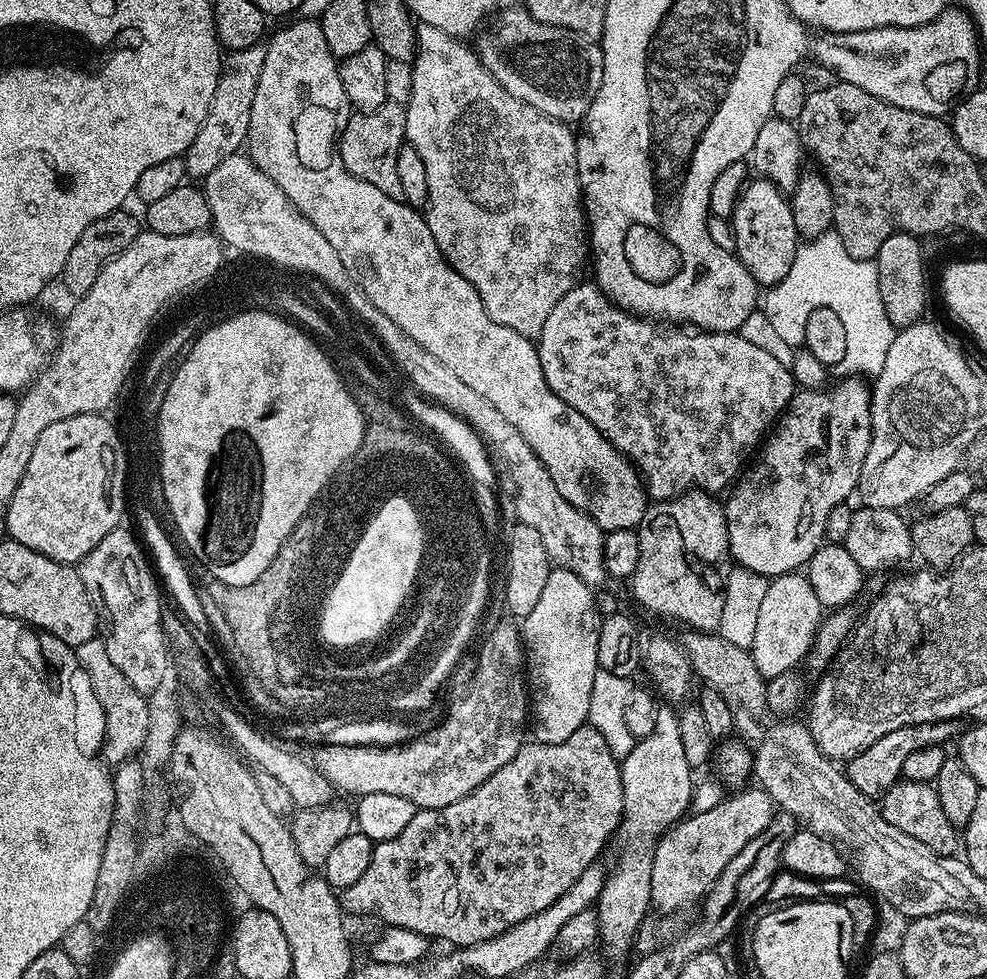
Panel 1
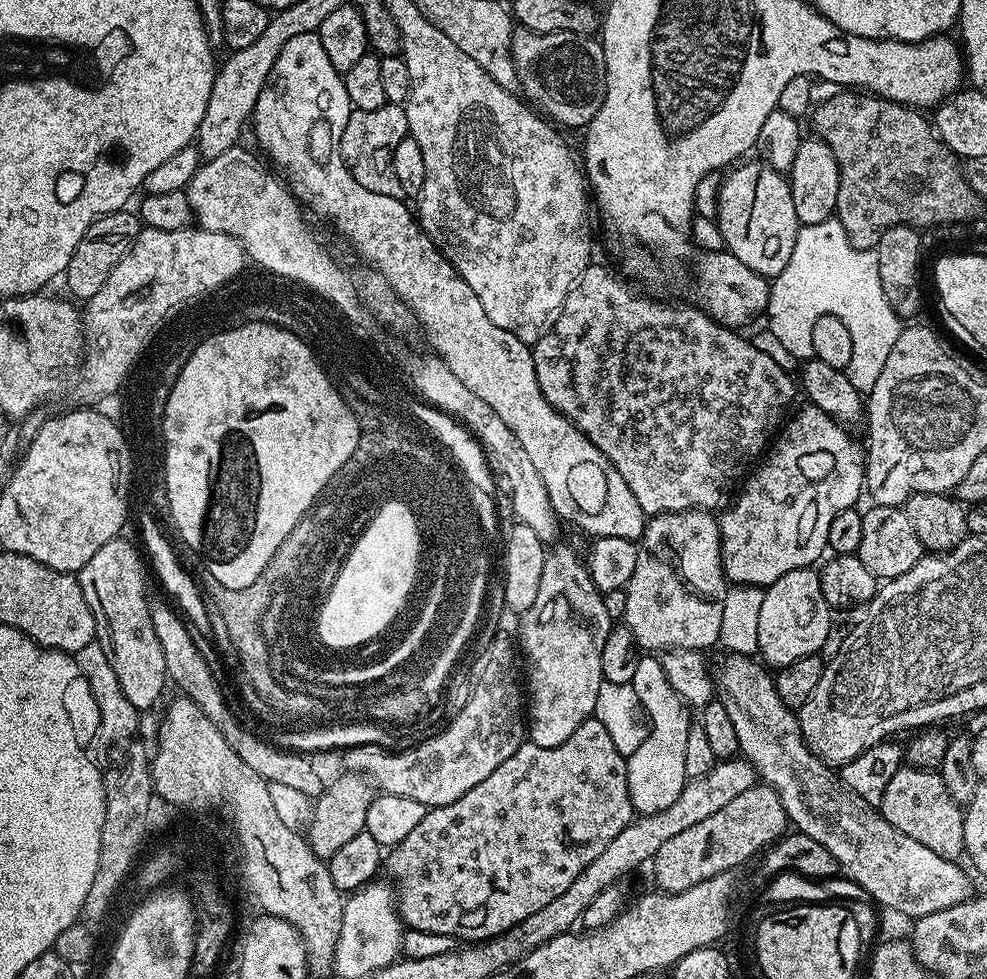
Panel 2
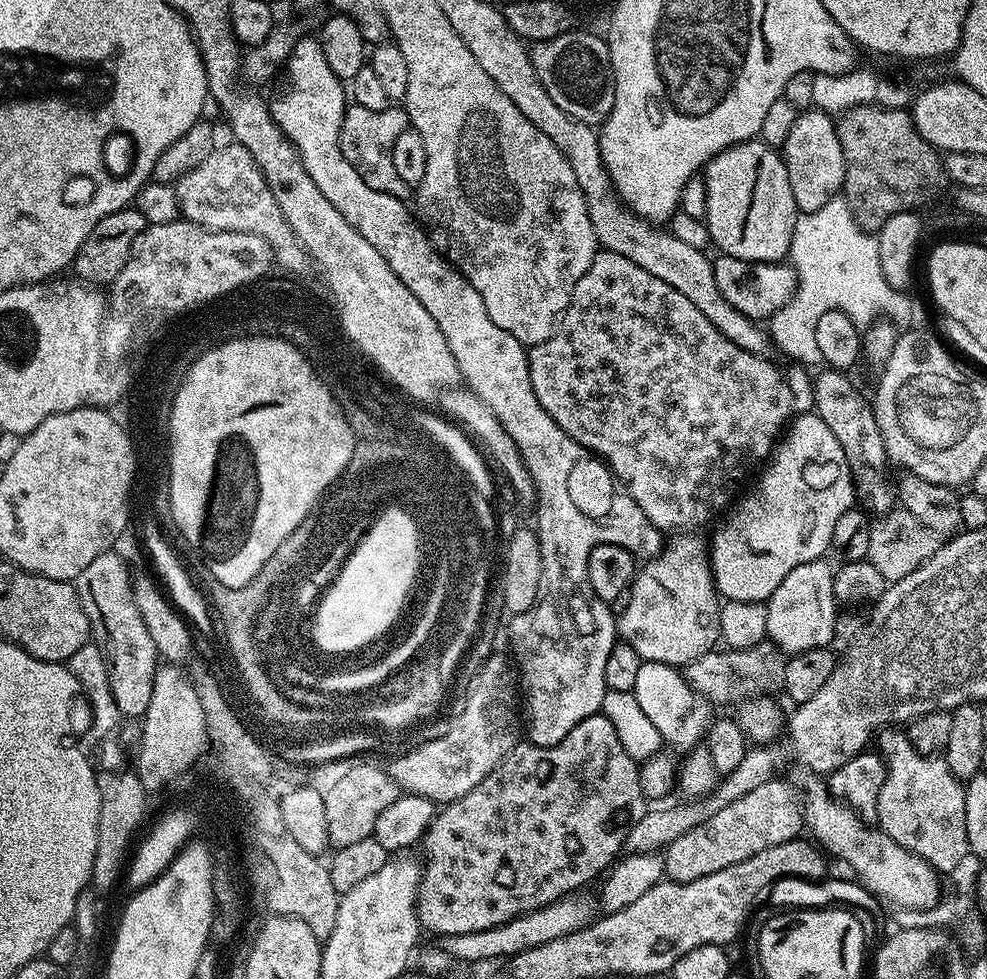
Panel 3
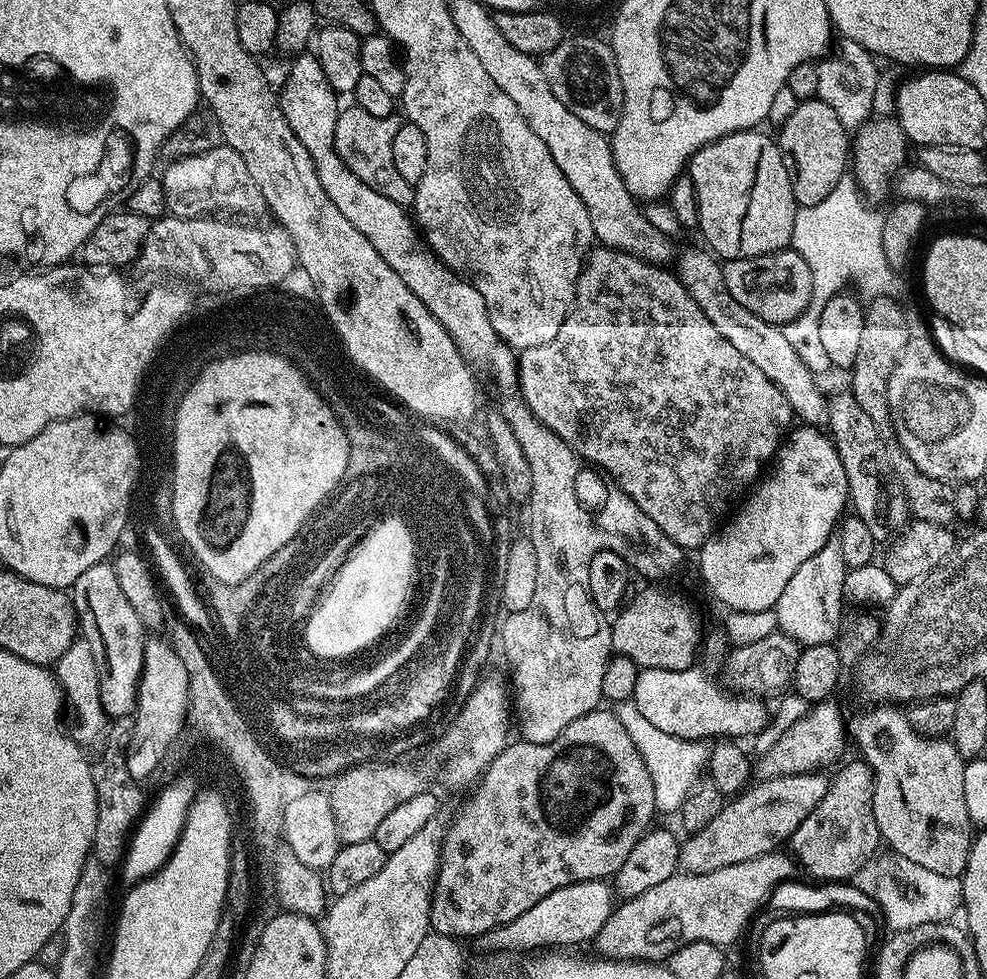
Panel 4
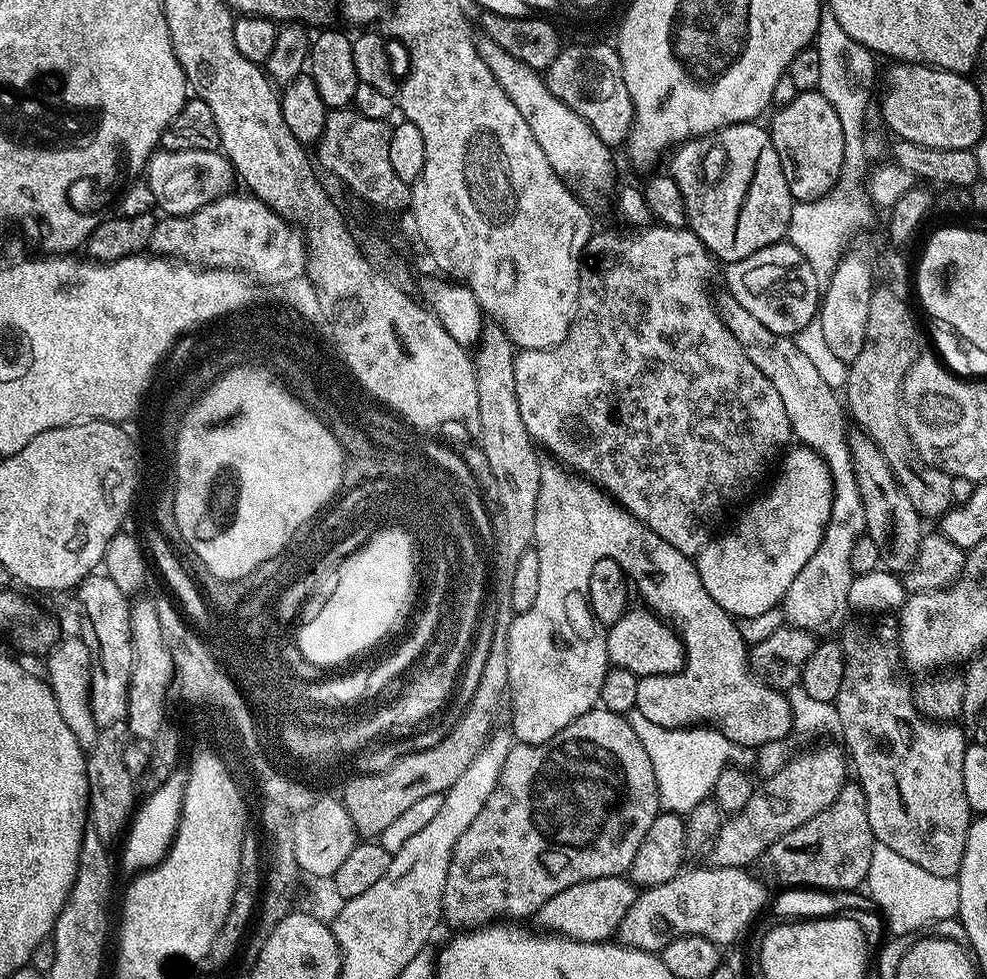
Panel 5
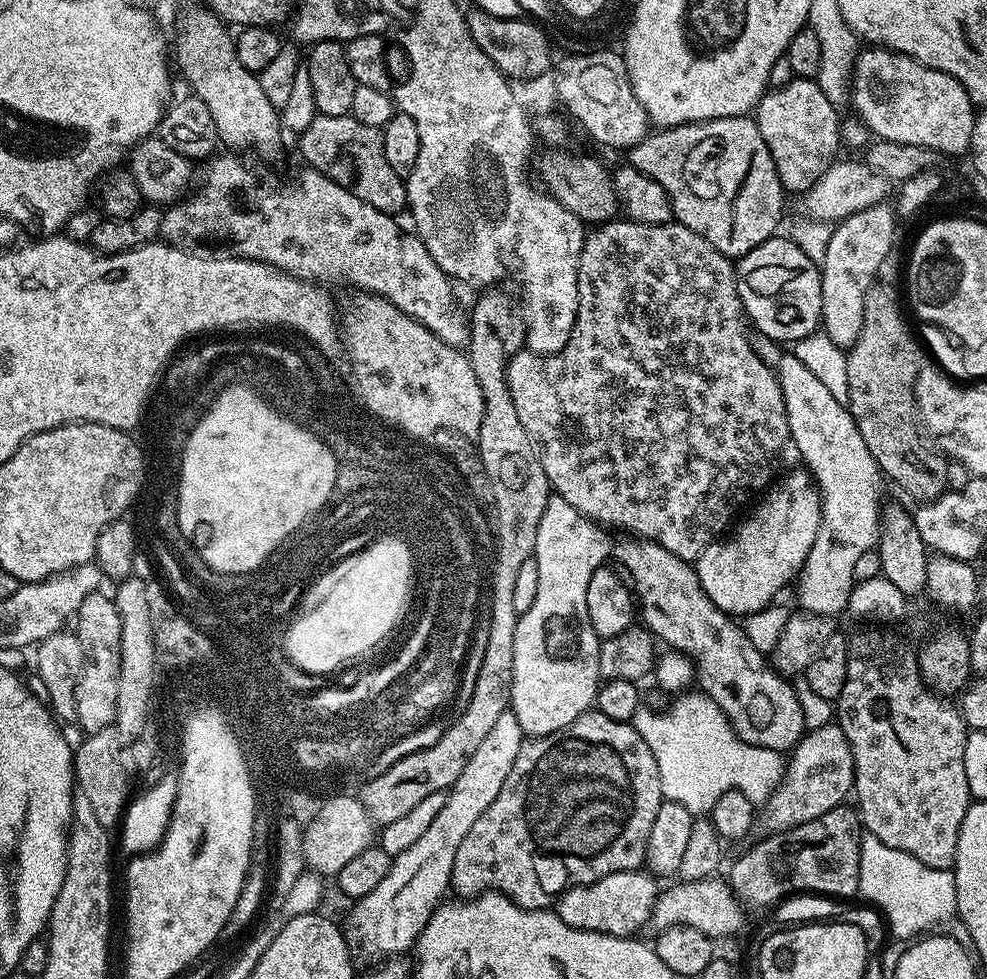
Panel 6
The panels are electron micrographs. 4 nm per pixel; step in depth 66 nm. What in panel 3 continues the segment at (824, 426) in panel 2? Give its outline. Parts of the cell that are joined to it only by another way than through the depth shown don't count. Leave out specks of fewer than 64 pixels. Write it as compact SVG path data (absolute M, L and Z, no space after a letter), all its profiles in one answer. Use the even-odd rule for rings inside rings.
M818 415L809 416L801 418L800 428L804 432L816 433L813 436L807 436L804 432L792 433L791 430L783 433L759 473L760 481L752 496L739 497L738 503L727 513L728 521L713 534L712 544L710 540L712 577L716 591L725 601L767 602L774 590L778 590L778 582L782 582L782 578L786 578L794 566L819 560L825 555L824 551L827 553L831 549L838 518L842 518L842 514L853 507L856 488L852 485L852 471L846 462L846 454L842 454L842 446L838 446L838 438L834 438L830 426L826 426L826 422L822 422Z

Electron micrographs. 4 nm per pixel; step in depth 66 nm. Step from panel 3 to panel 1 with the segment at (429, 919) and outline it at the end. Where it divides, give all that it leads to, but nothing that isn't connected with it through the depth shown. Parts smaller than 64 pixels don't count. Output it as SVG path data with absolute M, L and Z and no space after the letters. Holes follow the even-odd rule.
M585 726L574 730L570 738L561 744L537 744L535 742L525 742L482 786L478 786L466 798L458 798L458 802L450 802L450 806L441 808L421 808L410 818L410 823L398 834L398 838L381 840L376 844L376 849L372 855L370 866L366 869L366 874L354 882L354 886L343 889L342 908L345 913L353 912L356 916L368 916L371 912L380 912L383 922L389 928L405 928L414 930L418 934L440 940L449 940L452 946L465 946L486 942L487 939L494 938L506 930L510 930L516 923L523 919L530 918L531 915L538 914L540 910L545 910L552 902L561 898L562 894L574 882L578 880L578 874L586 870L586 866L597 863L601 858L600 851L603 850L611 836L617 835L620 821L624 819L624 790L626 787L626 776L620 773L622 768L621 761L617 760L616 755L606 746L606 738L598 734L591 726Z

